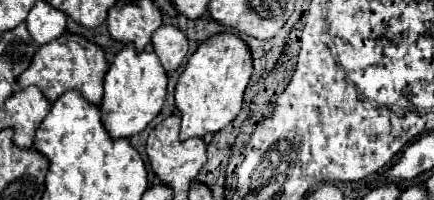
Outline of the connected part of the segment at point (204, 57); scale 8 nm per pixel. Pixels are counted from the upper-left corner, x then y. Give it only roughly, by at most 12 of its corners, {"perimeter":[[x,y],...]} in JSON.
{"perimeter":[[217,34],[175,88],[179,140],[221,132],[241,112],[251,52]]}

